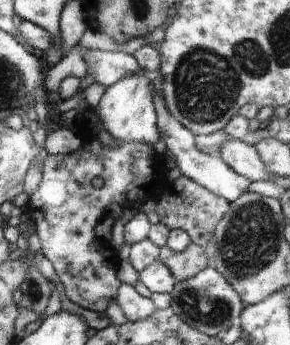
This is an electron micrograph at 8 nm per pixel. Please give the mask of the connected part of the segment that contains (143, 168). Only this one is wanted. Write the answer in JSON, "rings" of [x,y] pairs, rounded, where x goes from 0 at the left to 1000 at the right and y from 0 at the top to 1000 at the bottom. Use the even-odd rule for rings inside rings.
{"rings":[[[397,403],[397,420],[355,420],[341,443],[314,443],[307,409],[252,449],[169,449],[141,484],[141,525],[128,554],[100,583],[100,623],[128,652],[128,681],[141,699],[141,728],[176,757],[190,791],[217,820],[217,849],[272,884],[328,907],[362,907],[383,872],[403,872],[410,855],[410,716],[334,693],[334,658],[362,646],[369,612],[383,594],[424,600],[431,565],[459,548],[466,583],[500,594],[514,577],[534,577],[562,554],[562,530],[583,530],[562,507],[576,467],[534,443],[534,426],[514,414]],[[321,513],[362,519],[362,542],[328,548]]]}

